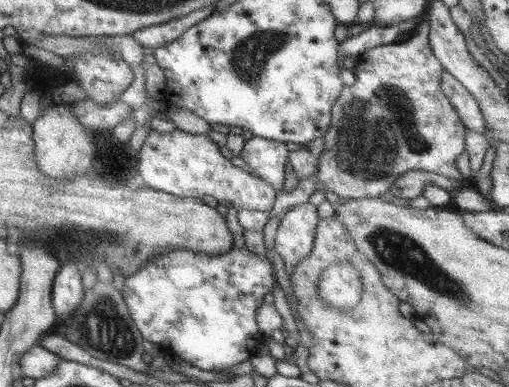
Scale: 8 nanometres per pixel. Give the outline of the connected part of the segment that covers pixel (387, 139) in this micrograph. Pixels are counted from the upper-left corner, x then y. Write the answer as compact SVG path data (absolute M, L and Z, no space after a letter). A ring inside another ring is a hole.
M420 18L420 22L412 31L410 31L409 34L407 34L407 39L404 41L392 42L388 45L377 45L376 47L371 47L370 49L360 53L360 55L357 57L356 66L352 69L355 78L354 84L348 85L348 87L344 86L342 88L342 92L340 92L340 96L338 96L338 100L336 100L334 105L332 105L331 121L326 134L323 136L324 147L318 160L317 170L310 177L298 182L298 185L290 192L282 192L282 194L277 194L272 208L268 213L268 219L273 217L280 221L288 210L290 210L290 208L296 205L303 205L304 203L307 203L309 200L309 195L316 190L316 186L314 186L314 184L317 181L320 181L320 183L322 183L327 190L330 190L332 193L335 193L341 198L376 198L377 195L381 195L381 193L388 193L390 186L394 183L394 180L399 175L402 175L408 171L426 171L457 180L462 179L458 173L458 170L456 170L456 157L460 156L460 154L464 152L464 137L466 134L466 129L464 128L462 121L460 121L458 118L456 111L454 111L452 103L450 103L450 101L444 97L444 93L440 91L440 74L442 74L443 68L440 66L438 58L433 55L432 50L430 49L428 36L429 23L425 19Z

